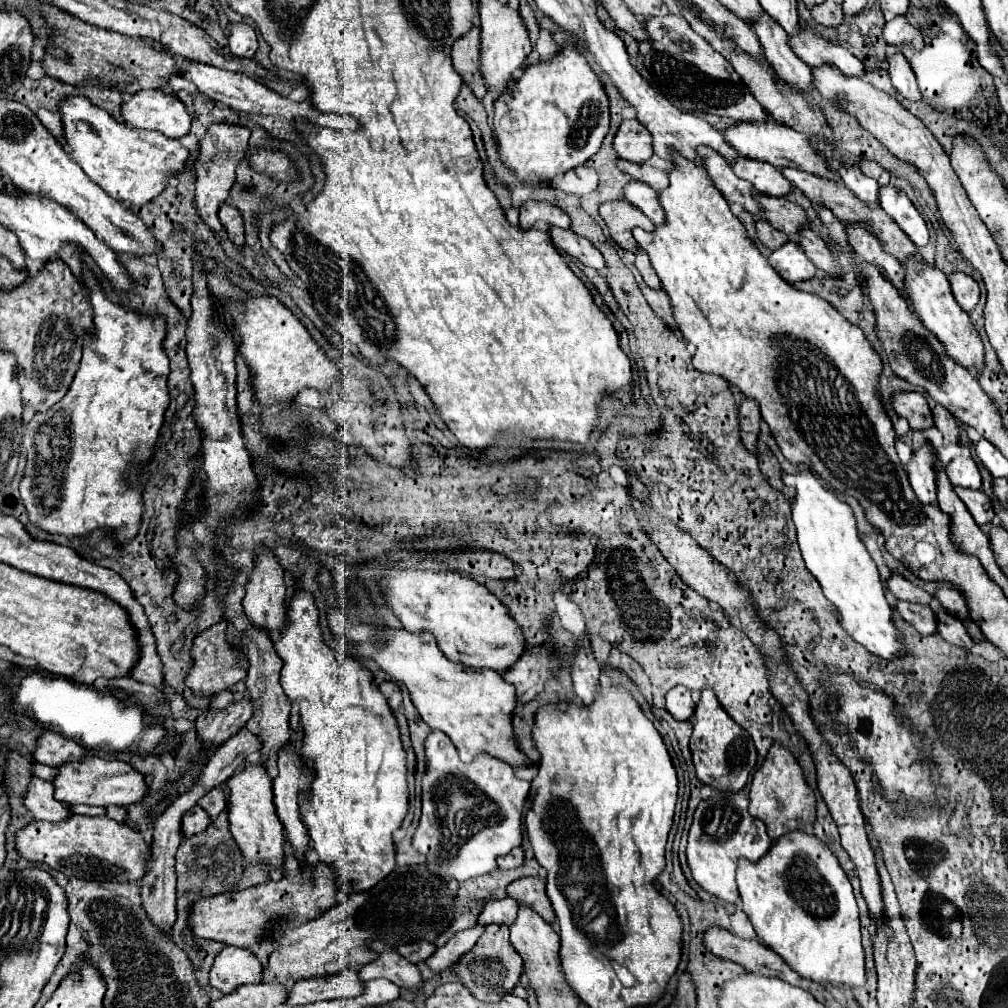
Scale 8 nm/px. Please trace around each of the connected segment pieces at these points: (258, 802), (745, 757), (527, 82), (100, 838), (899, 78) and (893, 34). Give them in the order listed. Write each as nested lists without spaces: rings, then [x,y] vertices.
[[[246,762],[240,770],[234,772],[234,776],[228,780],[228,816],[230,816],[230,830],[240,846],[242,854],[248,858],[248,862],[264,862],[270,866],[280,866],[284,860],[284,826],[276,814],[276,806],[272,802],[272,776],[262,764]]]
[[[704,690],[700,702],[696,704],[690,750],[698,780],[720,792],[740,792],[746,786],[748,776],[756,764],[756,750],[750,736],[724,712],[714,692],[710,690]]]
[[[570,44],[556,54],[554,60],[528,66],[526,72],[514,80],[514,84],[510,84],[510,96],[502,96],[502,100],[496,100],[494,104],[494,140],[498,146],[498,156],[502,164],[528,186],[542,186],[554,176],[566,174],[568,170],[584,164],[592,154],[598,152],[608,126],[610,110],[604,88],[588,66],[586,58]]]
[[[70,816],[60,822],[32,820],[28,826],[16,832],[14,842],[16,852],[22,858],[36,864],[46,864],[66,876],[94,882],[140,880],[146,872],[146,860],[150,858],[150,842],[142,836],[142,832],[118,824],[108,816]]]
[[[892,52],[888,54],[888,74],[892,80],[892,86],[898,90],[900,96],[904,96],[910,102],[922,102],[922,92],[918,90],[916,84],[916,76],[910,68],[910,64],[906,62],[906,58],[902,56],[902,52]]]
[[[898,16],[884,26],[884,40],[898,50],[922,50],[924,40],[922,34],[904,18]]]

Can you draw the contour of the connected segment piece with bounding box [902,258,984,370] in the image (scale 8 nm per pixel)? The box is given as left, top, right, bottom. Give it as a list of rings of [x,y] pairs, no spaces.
[[[908,258],[908,262],[902,268],[904,268],[902,294],[906,298],[908,308],[918,316],[918,320],[930,332],[934,332],[934,336],[938,336],[938,340],[942,340],[948,356],[952,356],[954,360],[958,360],[966,368],[976,366],[976,370],[982,370],[982,356],[984,356],[982,340],[972,330],[968,314],[962,312],[962,308],[958,308],[958,302],[952,296],[948,278],[938,268],[932,268],[932,266],[928,266],[916,258]]]

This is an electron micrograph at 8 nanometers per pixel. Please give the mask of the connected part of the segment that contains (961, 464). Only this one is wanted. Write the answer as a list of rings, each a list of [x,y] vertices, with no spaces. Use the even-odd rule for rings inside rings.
[[[956,458],[946,466],[946,474],[952,482],[952,486],[960,486],[960,488],[972,488],[972,490],[980,490],[982,488],[982,476],[980,470],[976,466],[976,462],[972,458]]]

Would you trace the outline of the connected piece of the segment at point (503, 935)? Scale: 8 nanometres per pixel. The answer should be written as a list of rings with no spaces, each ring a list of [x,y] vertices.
[[[488,924],[476,946],[466,952],[466,956],[462,956],[452,970],[456,970],[460,980],[470,988],[470,992],[474,992],[474,996],[480,1000],[496,1000],[502,996],[502,992],[510,992],[518,984],[522,974],[522,958],[510,944],[508,928],[500,924]]]

